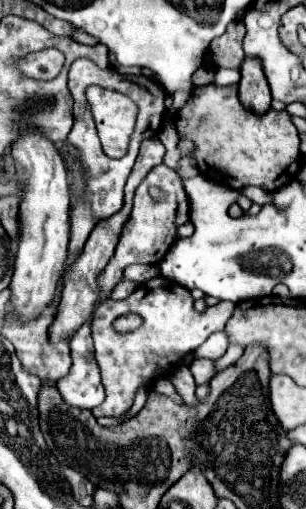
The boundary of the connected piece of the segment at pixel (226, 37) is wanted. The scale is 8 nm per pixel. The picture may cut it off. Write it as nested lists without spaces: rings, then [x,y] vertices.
[[[233,20],[227,26],[227,32],[219,38],[215,38],[209,46],[209,60],[215,68],[235,68],[239,70],[245,54],[241,48],[245,36],[245,24],[241,20]]]

